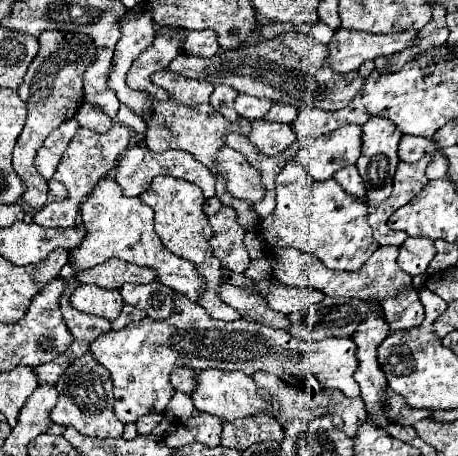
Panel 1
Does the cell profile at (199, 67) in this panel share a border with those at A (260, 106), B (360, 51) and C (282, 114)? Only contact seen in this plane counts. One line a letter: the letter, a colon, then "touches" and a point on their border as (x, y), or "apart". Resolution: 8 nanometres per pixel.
A: touches (257, 96)
B: touches (333, 69)
C: touches (287, 103)

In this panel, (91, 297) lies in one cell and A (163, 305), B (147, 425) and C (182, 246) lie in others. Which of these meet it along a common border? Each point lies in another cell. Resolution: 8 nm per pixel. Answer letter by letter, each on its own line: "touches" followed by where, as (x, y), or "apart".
A: touches (121, 296)
B: apart
C: apart

